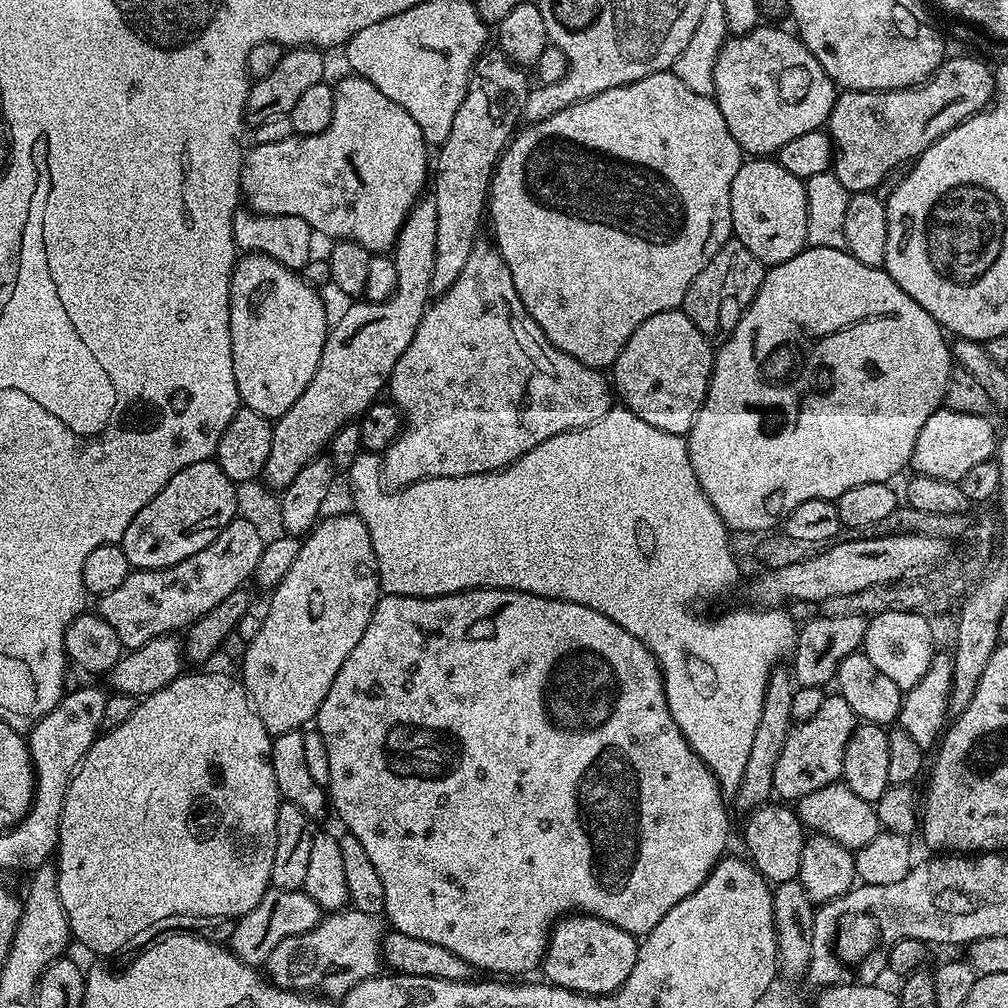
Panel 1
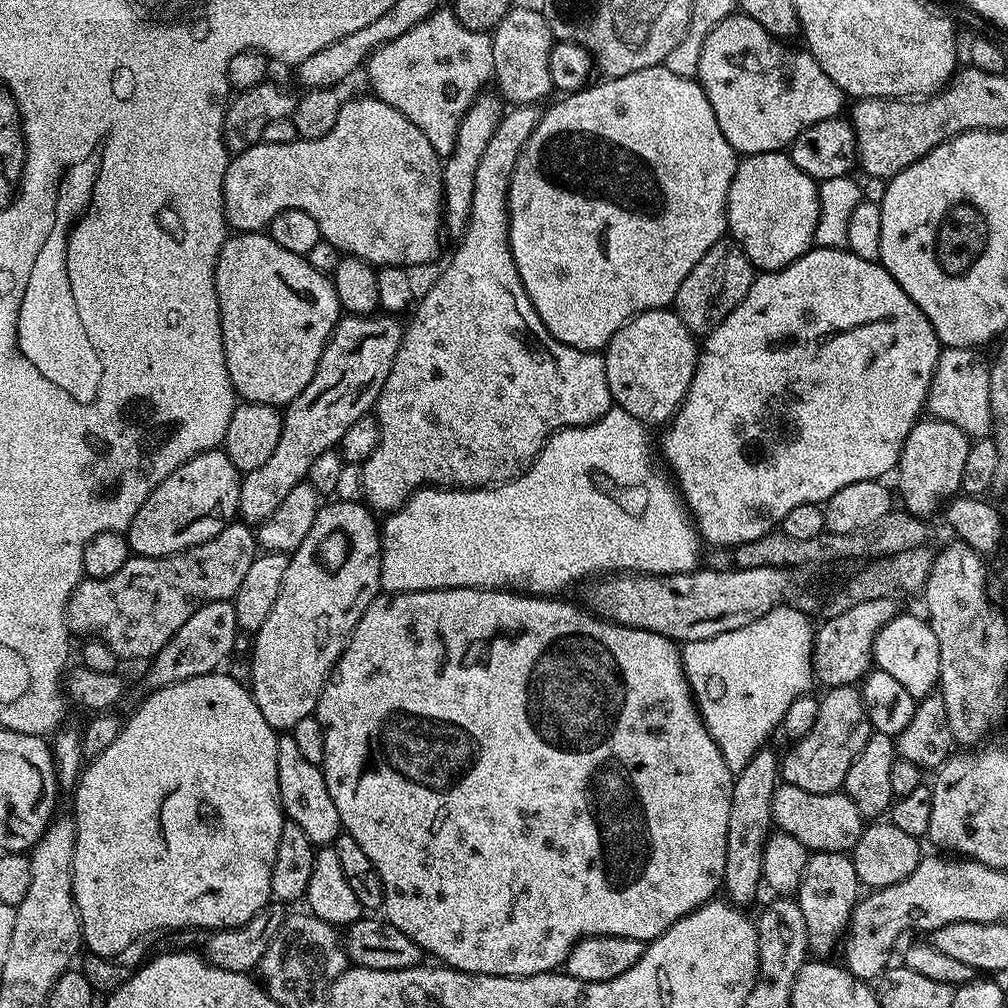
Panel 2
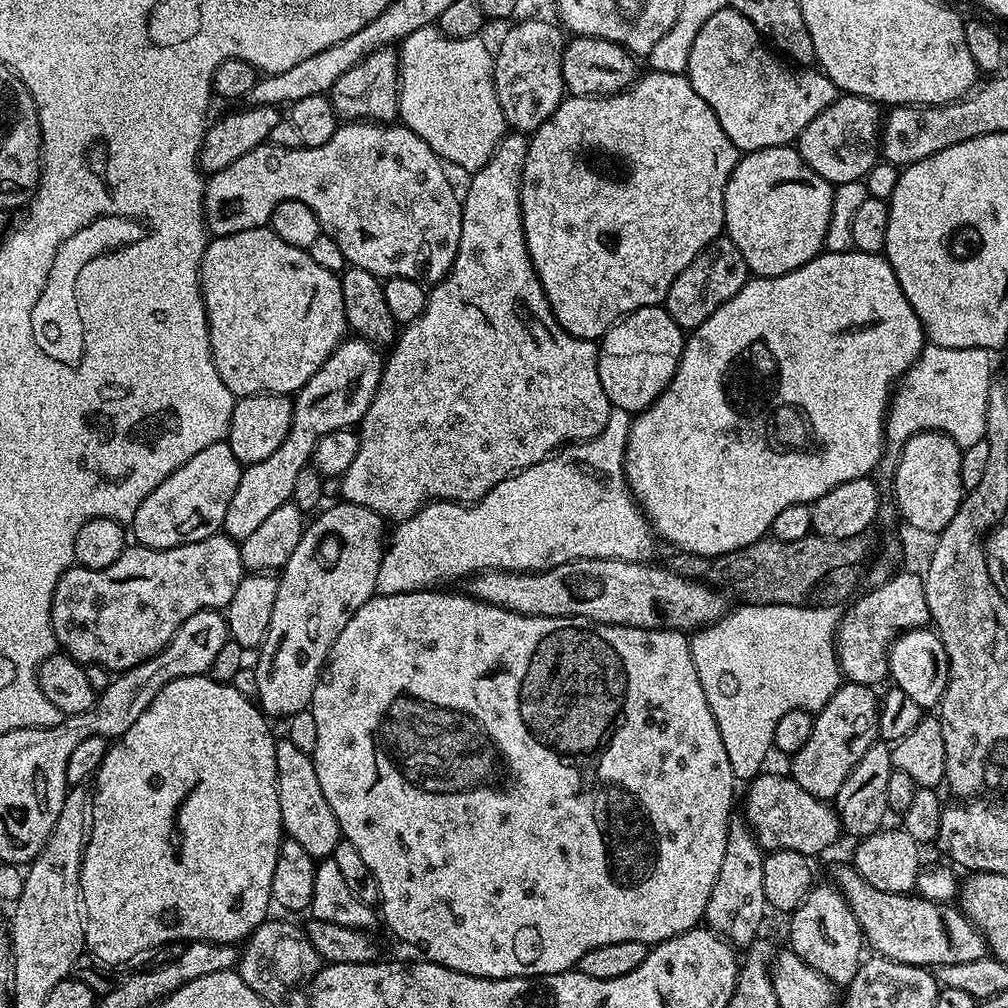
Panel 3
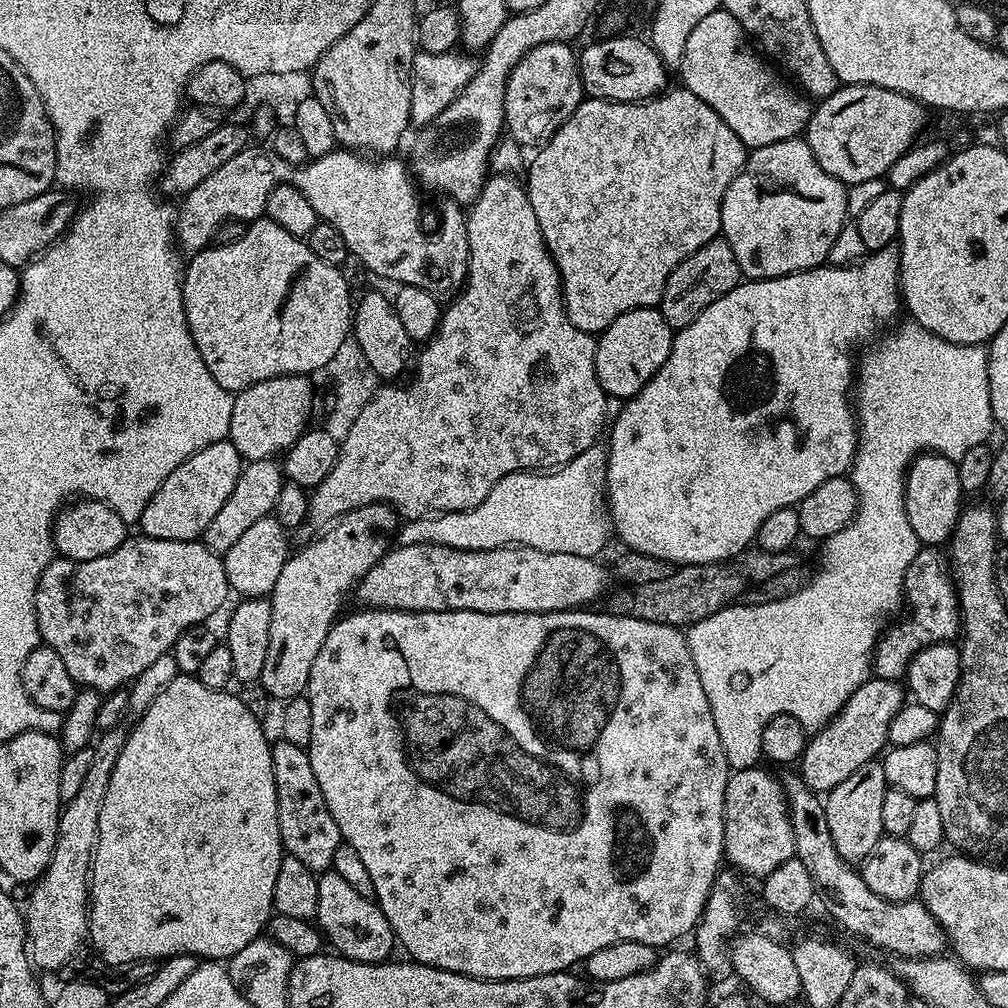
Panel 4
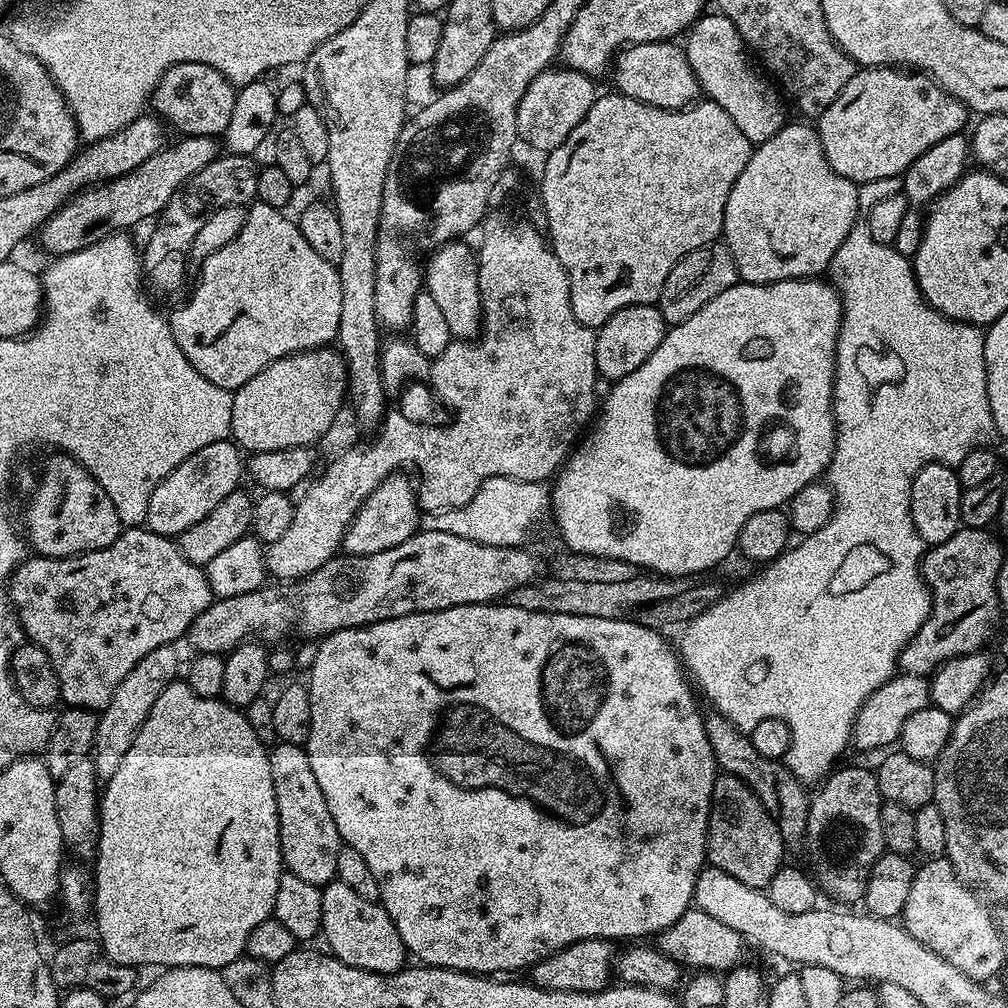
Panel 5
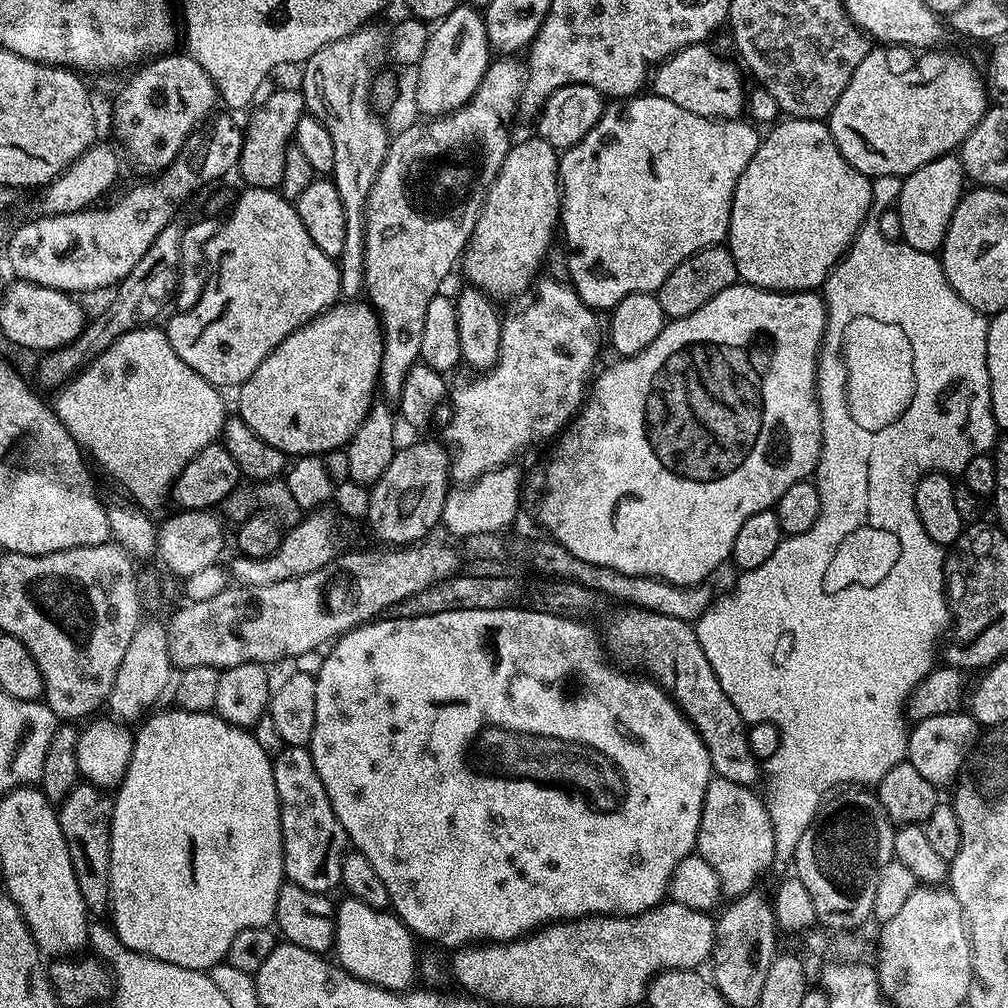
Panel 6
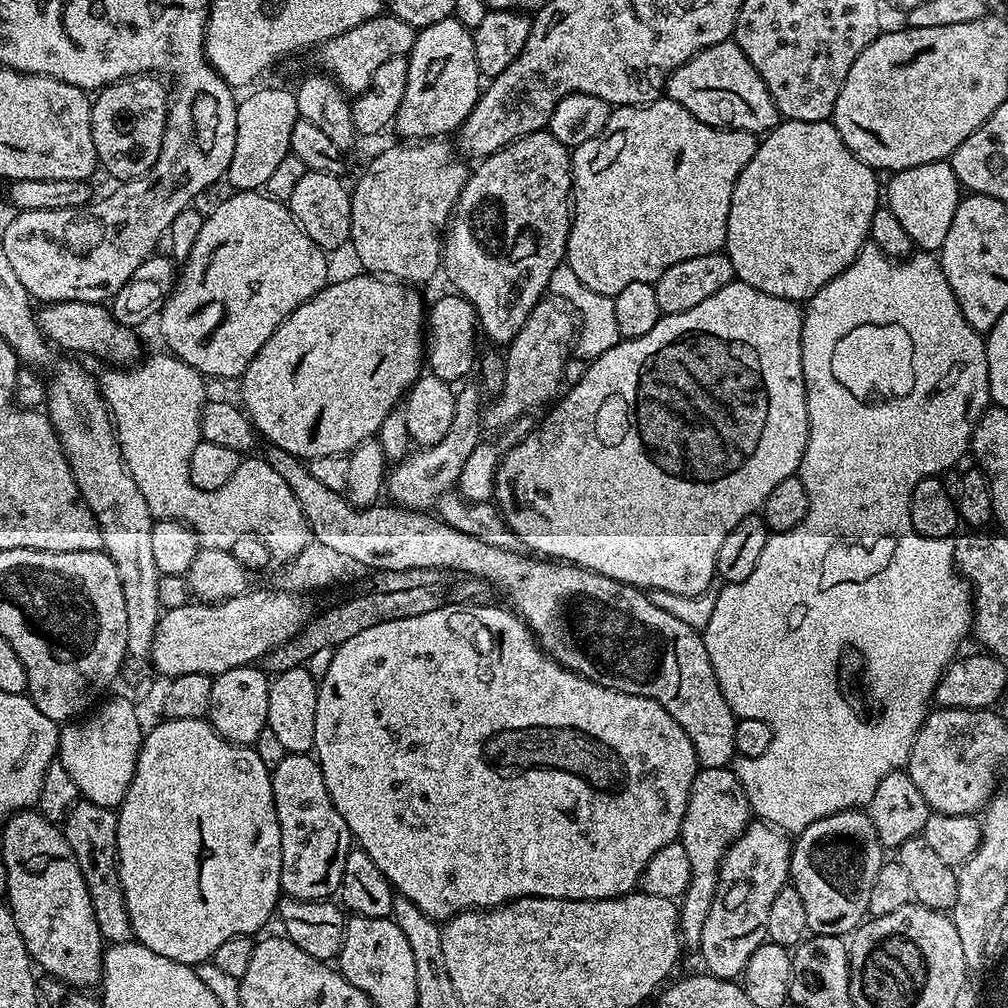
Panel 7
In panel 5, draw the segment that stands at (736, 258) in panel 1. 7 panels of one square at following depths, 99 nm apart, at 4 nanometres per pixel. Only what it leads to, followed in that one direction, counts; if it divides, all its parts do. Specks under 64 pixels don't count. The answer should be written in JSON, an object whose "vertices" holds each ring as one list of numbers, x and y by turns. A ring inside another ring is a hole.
{"vertices":[[713,242,706,246,698,246,698,250,690,250,674,270,670,270,670,275,666,277,666,282,662,282,662,294,658,301,658,307,665,325,671,326,686,322,690,314,698,314,706,302,714,302,722,290,730,290,738,282,736,275,736,263,730,254,727,244,723,242]]}

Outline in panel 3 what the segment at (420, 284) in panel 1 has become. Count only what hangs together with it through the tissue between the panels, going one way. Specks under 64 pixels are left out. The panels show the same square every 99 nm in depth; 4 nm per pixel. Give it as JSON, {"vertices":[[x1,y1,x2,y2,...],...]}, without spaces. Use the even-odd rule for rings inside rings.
{"vertices":[[345,339,332,351,332,357,319,368,314,378,295,393,290,430,286,438,282,438,282,446,278,446,270,458,262,458,262,462,249,464,241,471,238,490,234,490,234,498,230,498,230,507,226,509,223,535,237,542,250,538,278,506,291,501,294,481,302,469,309,467,318,442,334,430,359,425,384,372,385,357,376,352,379,352,377,345,369,340]]}

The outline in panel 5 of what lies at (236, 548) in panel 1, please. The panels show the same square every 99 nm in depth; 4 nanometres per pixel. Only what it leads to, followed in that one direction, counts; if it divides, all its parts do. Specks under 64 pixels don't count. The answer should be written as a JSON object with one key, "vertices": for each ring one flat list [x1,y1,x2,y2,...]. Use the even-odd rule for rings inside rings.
{"vertices":[[128,526,121,531,117,540,110,542,110,546,106,546,102,550,83,552,81,556,62,556,59,558,36,554,25,559,23,564,16,567,11,580,8,581,8,599,12,602,12,611,19,618,25,637,31,643,42,646,42,650,46,650,46,654,52,660,54,674,58,674,58,682,60,683,61,701,69,708,103,710,110,702,110,698,114,698,114,690,118,690,122,678,126,678,126,674,130,674,130,670,134,670,134,666,138,666,138,662,142,662,142,658,146,658,146,654,150,654,150,650,175,645,177,643,175,640,179,636,181,639,187,633,189,626,194,622,194,618,208,608,214,597,212,588,208,585,207,571,201,565,187,560,180,552,179,543,175,539,149,532,144,526]]}

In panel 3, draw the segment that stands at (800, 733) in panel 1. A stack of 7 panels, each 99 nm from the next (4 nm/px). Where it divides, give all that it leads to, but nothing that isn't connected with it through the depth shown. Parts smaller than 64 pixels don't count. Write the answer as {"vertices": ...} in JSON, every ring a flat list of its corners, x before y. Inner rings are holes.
{"vertices":[[841,683,822,711,815,713,814,730,806,746,791,757,790,775,815,800,835,801,842,782,858,766,862,754,877,743,880,734,880,700,877,689,867,684]]}

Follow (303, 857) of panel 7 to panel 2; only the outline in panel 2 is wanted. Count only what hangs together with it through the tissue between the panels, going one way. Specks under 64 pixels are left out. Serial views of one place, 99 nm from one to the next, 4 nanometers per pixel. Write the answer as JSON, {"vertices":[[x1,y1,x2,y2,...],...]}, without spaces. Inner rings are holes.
{"vertices":[[291,734,281,735,278,739,278,782,285,817,301,827,313,846,331,845,342,832,334,798,330,798,330,790,326,790,321,765,309,762,298,751]]}

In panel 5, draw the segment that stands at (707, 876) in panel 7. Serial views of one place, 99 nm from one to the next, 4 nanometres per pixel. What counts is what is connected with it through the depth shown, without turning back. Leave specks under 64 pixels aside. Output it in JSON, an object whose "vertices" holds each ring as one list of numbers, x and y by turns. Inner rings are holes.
{"vertices":[[717,775,708,819,707,863,726,870,726,874,738,878,738,882,746,882,746,886,764,890,785,863,784,852,786,845,782,834,752,787,733,776]]}

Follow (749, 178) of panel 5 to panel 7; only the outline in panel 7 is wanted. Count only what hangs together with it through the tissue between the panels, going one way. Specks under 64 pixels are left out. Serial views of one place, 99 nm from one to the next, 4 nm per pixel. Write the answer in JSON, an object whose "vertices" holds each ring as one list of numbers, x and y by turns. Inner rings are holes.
{"vertices":[[831,119,819,120,818,122,798,122,797,120,784,120,776,125,771,132,767,133,757,143,754,158,746,162,746,170,738,174,738,182,734,186,734,194,730,198,730,218,728,219,728,229,726,230,726,242,723,251,728,253,730,262,736,271,736,280,741,284,754,286,754,290,762,290,762,294,770,294,774,298,783,300,795,300,797,302,807,302,812,299,826,282,830,282,846,266,854,262,854,258,869,243,870,222,874,218,877,208,882,204,882,184,876,181,877,173,866,162,862,162,842,142,842,134,838,134,836,125]]}

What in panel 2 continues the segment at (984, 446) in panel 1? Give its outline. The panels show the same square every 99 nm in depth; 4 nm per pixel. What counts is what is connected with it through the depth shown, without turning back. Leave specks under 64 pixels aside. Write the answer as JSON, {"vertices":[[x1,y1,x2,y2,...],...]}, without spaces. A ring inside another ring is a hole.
{"vertices":[[935,418,917,420,902,446,898,465,898,473,900,472,900,492,898,488,898,496,899,499,900,496,904,499,903,507,907,512,921,518,932,518,935,512,937,515,941,511,945,502,953,499,960,492,962,469,964,463,966,463,969,443,970,437,962,430,958,430,958,426,954,426,954,422,946,422]]}

